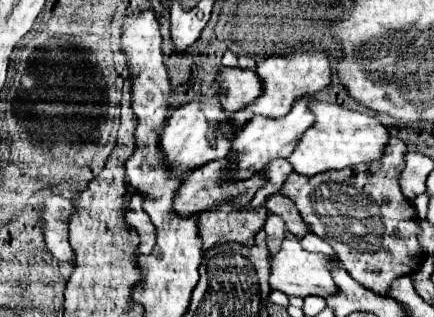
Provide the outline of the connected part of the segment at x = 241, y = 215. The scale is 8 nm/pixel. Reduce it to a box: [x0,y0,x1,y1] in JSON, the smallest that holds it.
[198,205,268,251]

